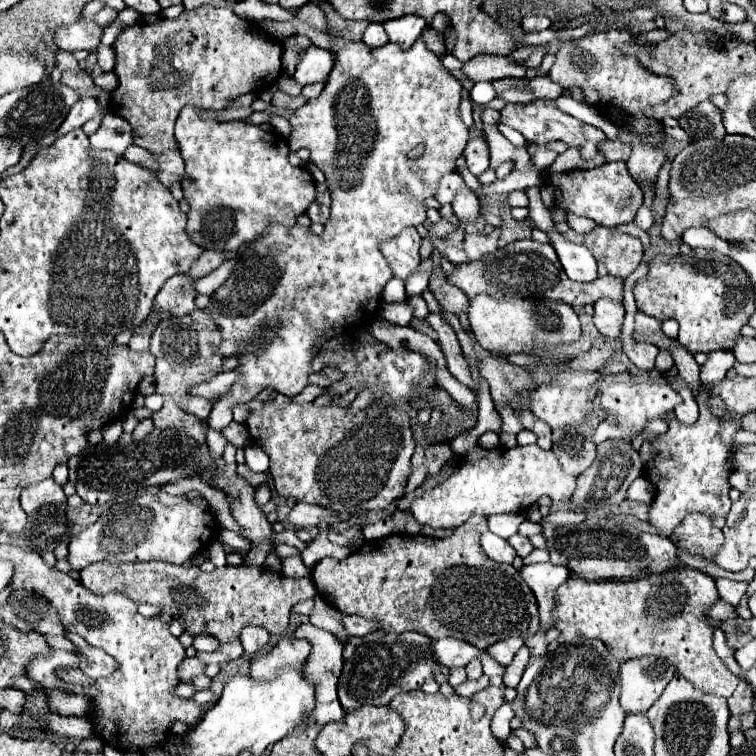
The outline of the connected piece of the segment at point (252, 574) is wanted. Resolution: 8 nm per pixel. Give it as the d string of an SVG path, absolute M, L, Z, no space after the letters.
M96 562L80 572L80 582L94 594L122 592L136 604L158 606L162 612L184 624L184 630L190 636L208 634L218 638L220 644L238 640L240 630L246 624L262 624L262 628L266 628L270 634L284 634L292 606L316 596L316 588L310 578L280 578L278 574L270 574L268 570L246 564L222 566L214 568L212 572L202 572L198 566L174 566L168 562Z

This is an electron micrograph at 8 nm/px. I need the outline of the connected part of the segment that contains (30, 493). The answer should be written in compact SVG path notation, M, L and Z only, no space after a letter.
M48 478L40 484L26 488L20 496L20 502L22 502L24 512L32 514L36 508L46 506L46 504L64 504L66 494L62 492L62 486L54 482L54 478Z

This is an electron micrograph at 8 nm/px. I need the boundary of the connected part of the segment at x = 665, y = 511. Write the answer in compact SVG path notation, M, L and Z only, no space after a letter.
M706 388L694 390L694 396L700 406L698 422L694 426L686 426L672 418L668 422L668 432L660 438L660 442L652 442L656 458L652 462L642 460L644 472L658 488L658 494L650 506L650 524L654 524L662 536L670 536L690 512L702 512L710 518L726 516L732 504L728 498L728 458L740 448L740 444L736 444L732 438L738 432L738 424L728 422L726 418L722 418L726 424L718 424L718 416L710 416L706 408L706 396L710 394Z

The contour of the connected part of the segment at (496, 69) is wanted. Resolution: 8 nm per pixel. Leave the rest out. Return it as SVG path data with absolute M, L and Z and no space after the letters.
M478 54L462 66L462 72L466 74L466 78L474 82L482 82L482 80L492 82L492 80L500 80L506 76L522 78L526 76L526 66L522 62L516 62L510 54L508 56Z

